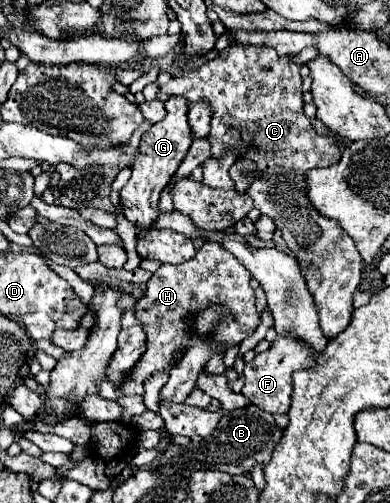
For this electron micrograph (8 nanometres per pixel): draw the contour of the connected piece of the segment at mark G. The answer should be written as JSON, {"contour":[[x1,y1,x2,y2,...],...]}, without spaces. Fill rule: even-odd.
{"contour":[[173,96,165,102,165,110,167,110,167,116,153,124,141,138,141,144,139,144,139,156,135,158,131,170,131,178,129,182,123,186,123,190,119,192,121,194,121,208,123,208,123,214,127,216,127,220,131,220,133,224,139,224,143,228,151,228,153,220,159,216,159,210,157,210,157,202,159,202,159,196,163,192,163,188,171,182,171,176,175,174,175,170,179,168,181,160,185,158,191,142,193,142,193,134,191,134,191,128,187,124,187,100,181,96]]}

